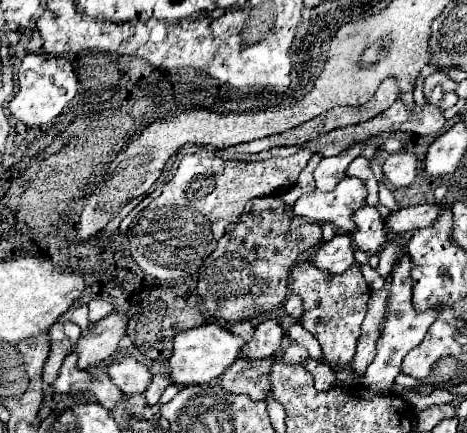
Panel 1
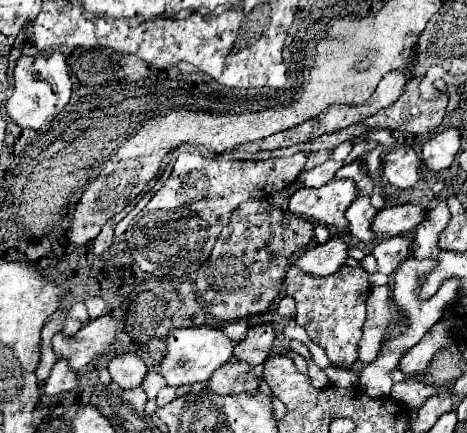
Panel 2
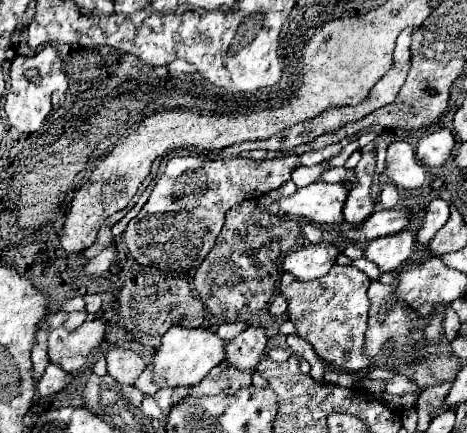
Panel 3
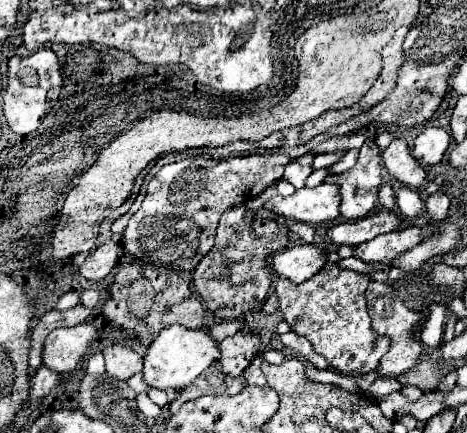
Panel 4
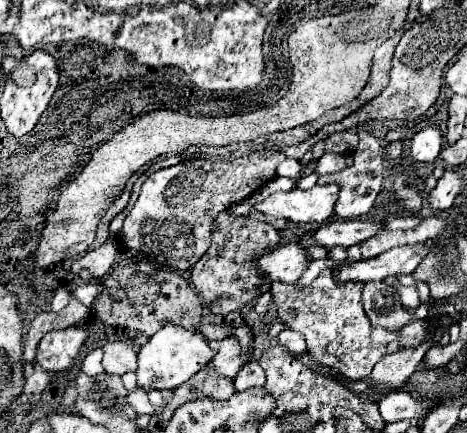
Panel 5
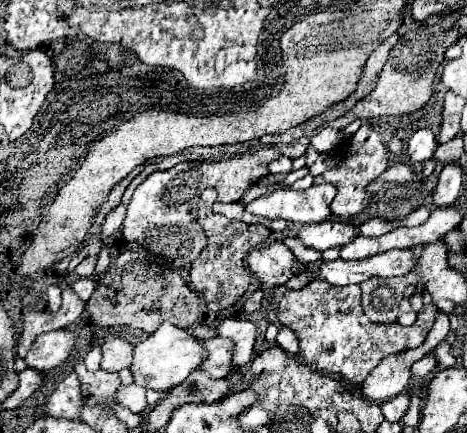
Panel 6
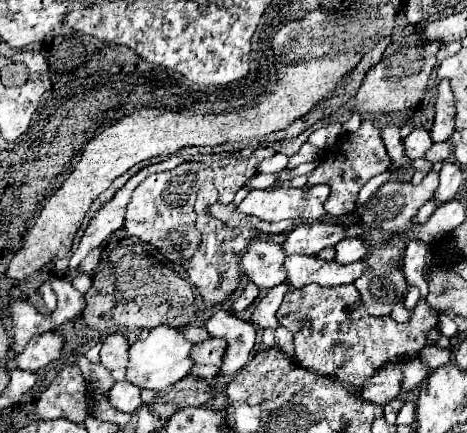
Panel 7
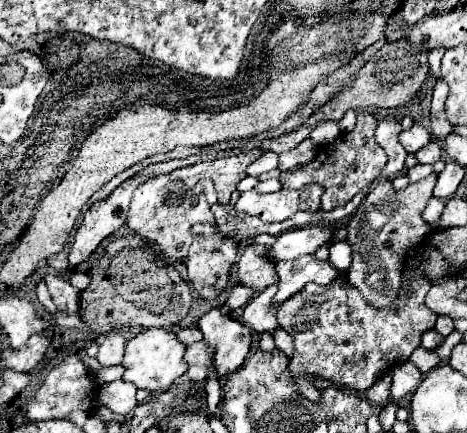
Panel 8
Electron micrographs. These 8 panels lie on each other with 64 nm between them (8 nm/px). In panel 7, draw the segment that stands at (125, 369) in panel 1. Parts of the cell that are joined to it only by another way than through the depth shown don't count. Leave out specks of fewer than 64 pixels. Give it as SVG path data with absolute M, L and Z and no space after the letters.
M110 334L102 342L100 350L100 364L108 370L126 368L128 362L128 340L122 334Z

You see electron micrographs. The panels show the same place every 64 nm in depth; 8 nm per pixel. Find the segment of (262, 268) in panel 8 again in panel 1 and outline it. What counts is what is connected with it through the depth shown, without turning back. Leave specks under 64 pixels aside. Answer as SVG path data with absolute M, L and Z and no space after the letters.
M346 234L334 236L330 242L322 244L308 262L314 264L318 270L330 274L340 274L348 270L354 264L354 250L350 238Z

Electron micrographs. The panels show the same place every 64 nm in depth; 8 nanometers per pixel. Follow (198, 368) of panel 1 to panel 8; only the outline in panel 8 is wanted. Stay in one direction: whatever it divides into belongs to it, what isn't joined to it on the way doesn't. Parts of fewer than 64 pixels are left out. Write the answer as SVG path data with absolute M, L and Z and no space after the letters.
M148 328L146 332L140 332L126 342L124 360L122 360L122 366L126 368L126 372L122 380L132 382L136 388L144 388L152 394L164 392L172 386L176 378L180 378L188 370L188 364L182 360L184 350L186 346L178 342L178 338L172 332L164 328Z

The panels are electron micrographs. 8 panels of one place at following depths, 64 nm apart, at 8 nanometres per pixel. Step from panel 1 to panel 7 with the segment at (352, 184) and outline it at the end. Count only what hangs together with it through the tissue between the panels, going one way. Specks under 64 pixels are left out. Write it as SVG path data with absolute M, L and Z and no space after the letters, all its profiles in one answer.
M324 184L306 188L278 188L278 190L250 190L238 204L238 212L256 216L266 222L286 218L302 218L306 222L324 216L324 200L330 188Z

